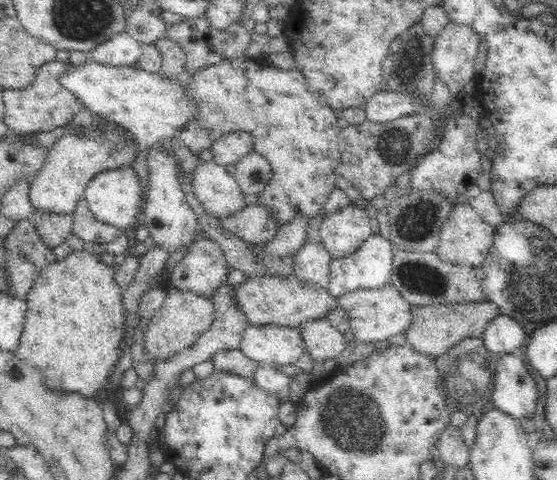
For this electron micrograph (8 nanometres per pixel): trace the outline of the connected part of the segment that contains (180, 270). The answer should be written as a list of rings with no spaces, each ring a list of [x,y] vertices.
[[[197,237],[183,255],[170,276],[173,286],[213,298],[230,269],[223,250],[213,240]]]

